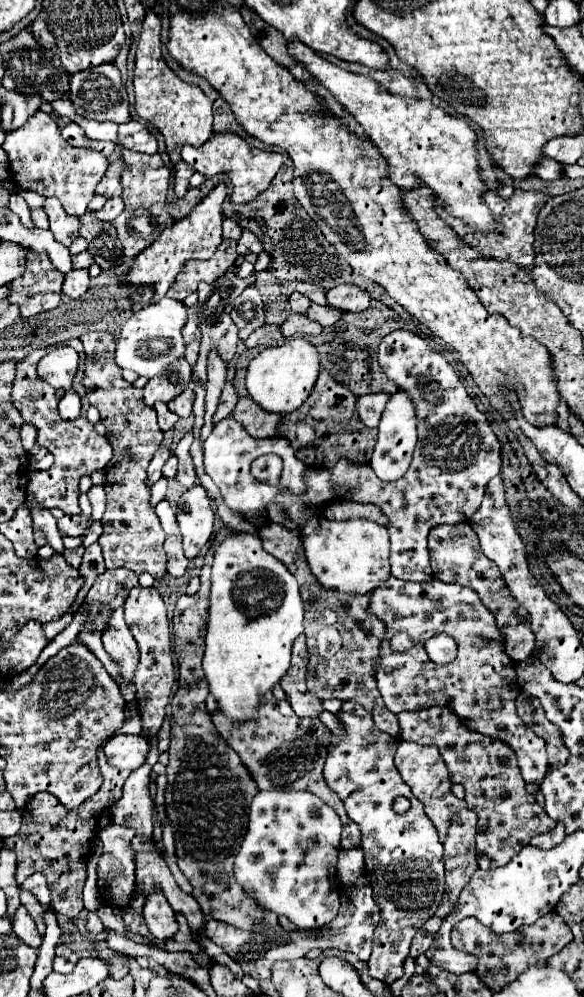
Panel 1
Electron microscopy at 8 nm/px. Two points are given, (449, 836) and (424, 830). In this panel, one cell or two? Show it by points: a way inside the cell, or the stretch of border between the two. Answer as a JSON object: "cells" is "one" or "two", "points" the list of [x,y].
{"cells":"two","points":[[403,780],[410,786],[416,799],[419,799],[424,804],[426,815],[436,826],[440,843],[443,845],[442,861],[445,867],[444,891]]}

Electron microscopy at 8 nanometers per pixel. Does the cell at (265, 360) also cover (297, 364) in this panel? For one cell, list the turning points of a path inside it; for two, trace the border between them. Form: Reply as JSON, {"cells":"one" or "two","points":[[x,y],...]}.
{"cells":"one","points":[[281,369]]}

